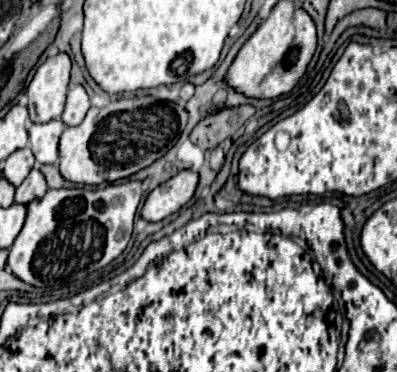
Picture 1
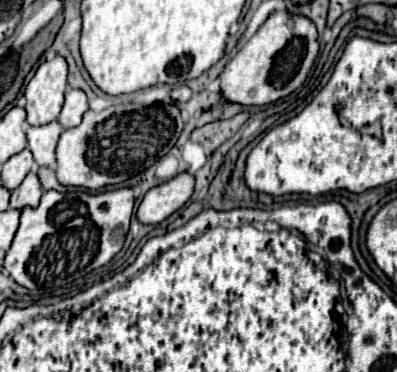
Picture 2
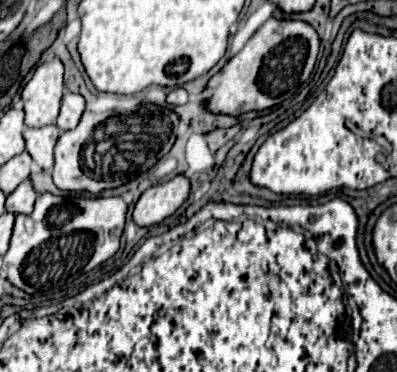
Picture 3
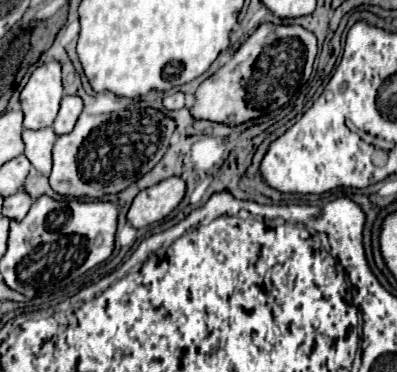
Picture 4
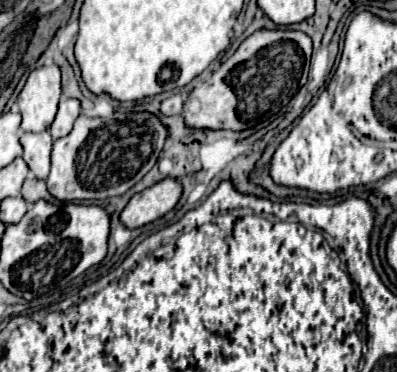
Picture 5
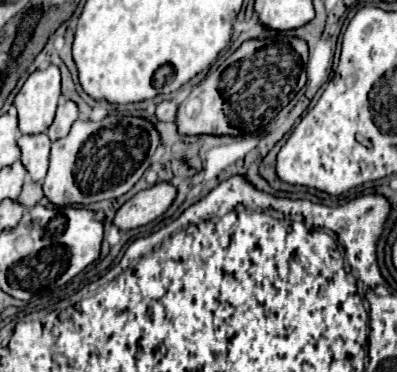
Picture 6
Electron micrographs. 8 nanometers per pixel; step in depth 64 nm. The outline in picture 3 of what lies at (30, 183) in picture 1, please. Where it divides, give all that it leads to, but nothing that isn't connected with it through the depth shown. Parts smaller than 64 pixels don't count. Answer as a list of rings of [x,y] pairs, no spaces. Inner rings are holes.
[[[26,178],[6,200],[6,210],[14,214],[30,214],[34,208],[34,202],[38,198],[38,192],[32,186],[32,180]]]

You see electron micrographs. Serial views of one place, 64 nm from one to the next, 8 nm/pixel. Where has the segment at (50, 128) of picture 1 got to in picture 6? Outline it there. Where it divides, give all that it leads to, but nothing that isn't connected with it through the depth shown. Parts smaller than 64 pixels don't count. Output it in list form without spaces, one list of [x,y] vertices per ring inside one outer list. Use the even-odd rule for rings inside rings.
[[[22,134],[18,138],[18,146],[22,150],[22,164],[30,172],[32,180],[42,182],[48,172],[48,154],[50,140],[46,134]]]

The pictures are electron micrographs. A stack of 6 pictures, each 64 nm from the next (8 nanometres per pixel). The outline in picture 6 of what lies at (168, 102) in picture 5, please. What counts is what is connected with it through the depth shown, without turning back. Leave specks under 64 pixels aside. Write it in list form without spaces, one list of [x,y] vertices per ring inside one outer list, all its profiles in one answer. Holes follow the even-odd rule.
[[[164,100],[164,102],[160,102],[158,108],[156,108],[158,120],[174,120],[174,118],[176,118],[176,108],[178,108],[178,104],[176,104],[174,100]]]

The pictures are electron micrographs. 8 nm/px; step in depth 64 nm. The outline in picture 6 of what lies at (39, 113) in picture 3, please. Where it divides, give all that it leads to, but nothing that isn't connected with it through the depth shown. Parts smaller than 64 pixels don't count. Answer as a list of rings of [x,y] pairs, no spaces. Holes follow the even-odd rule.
[[[50,64],[46,70],[34,70],[14,98],[20,130],[24,134],[46,132],[54,120],[60,98],[60,70]]]

